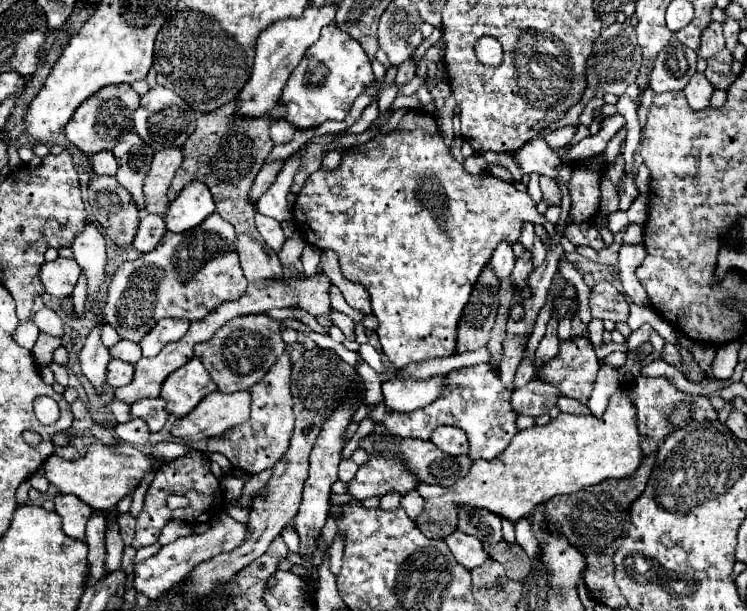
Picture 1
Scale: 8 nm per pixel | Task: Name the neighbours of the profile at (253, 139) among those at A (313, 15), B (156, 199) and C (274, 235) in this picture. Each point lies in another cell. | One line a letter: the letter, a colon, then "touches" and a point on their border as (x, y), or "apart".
A: touches (253, 116)
B: touches (174, 175)
C: touches (262, 236)

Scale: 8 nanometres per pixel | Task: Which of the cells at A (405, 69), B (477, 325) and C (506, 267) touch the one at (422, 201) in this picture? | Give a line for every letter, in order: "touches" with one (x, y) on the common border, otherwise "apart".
A: apart
B: touches (465, 305)
C: touches (498, 244)

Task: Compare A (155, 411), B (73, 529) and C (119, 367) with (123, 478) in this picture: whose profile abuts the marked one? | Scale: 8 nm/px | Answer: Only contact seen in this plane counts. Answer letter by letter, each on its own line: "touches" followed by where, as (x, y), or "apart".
A: apart
B: touches (78, 498)
C: apart

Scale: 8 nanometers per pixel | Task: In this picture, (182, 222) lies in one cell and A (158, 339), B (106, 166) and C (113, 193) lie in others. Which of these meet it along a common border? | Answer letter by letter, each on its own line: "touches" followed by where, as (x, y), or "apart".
A: apart
B: apart
C: apart

